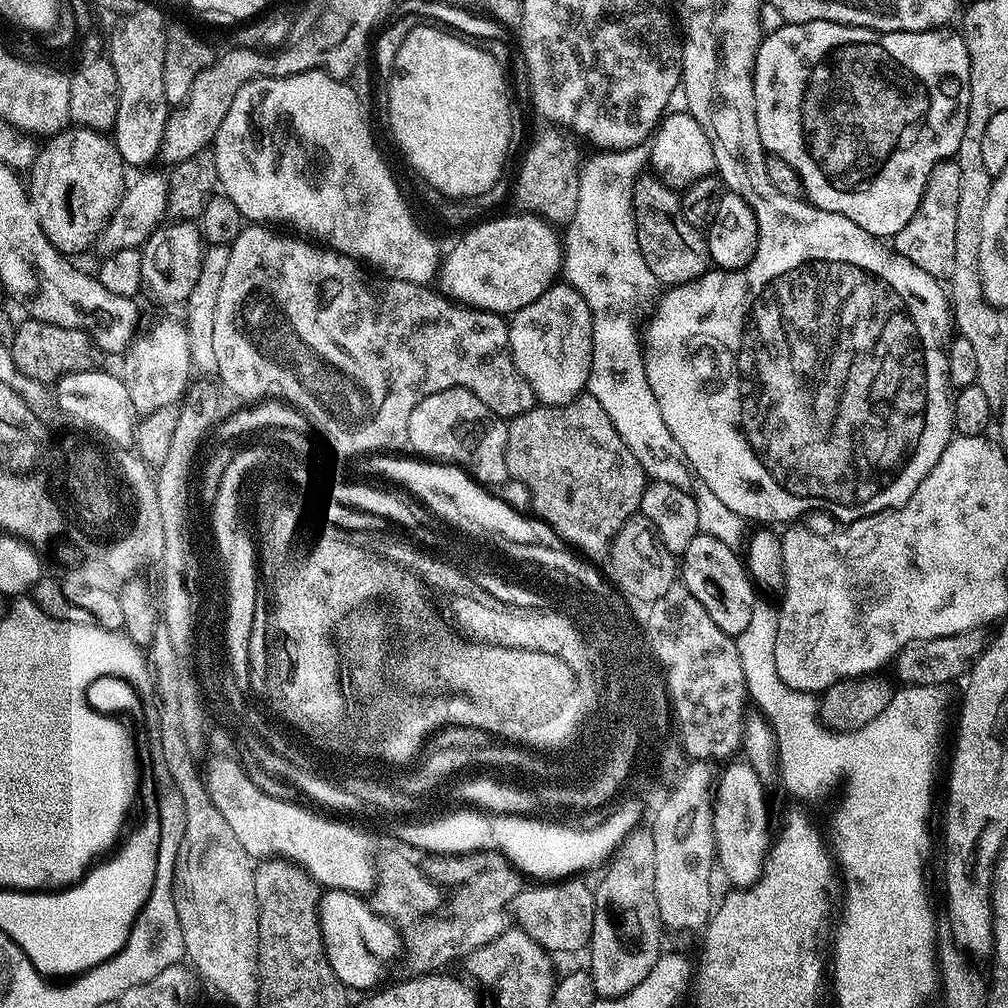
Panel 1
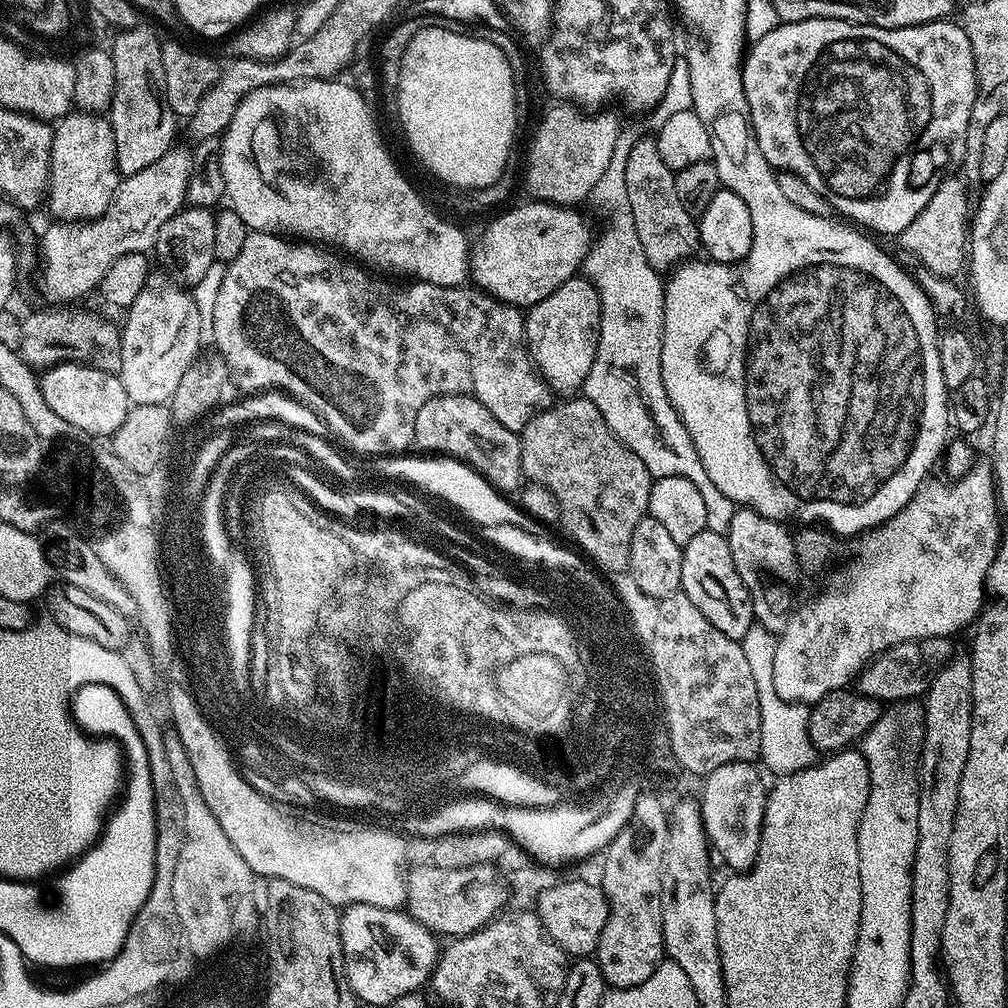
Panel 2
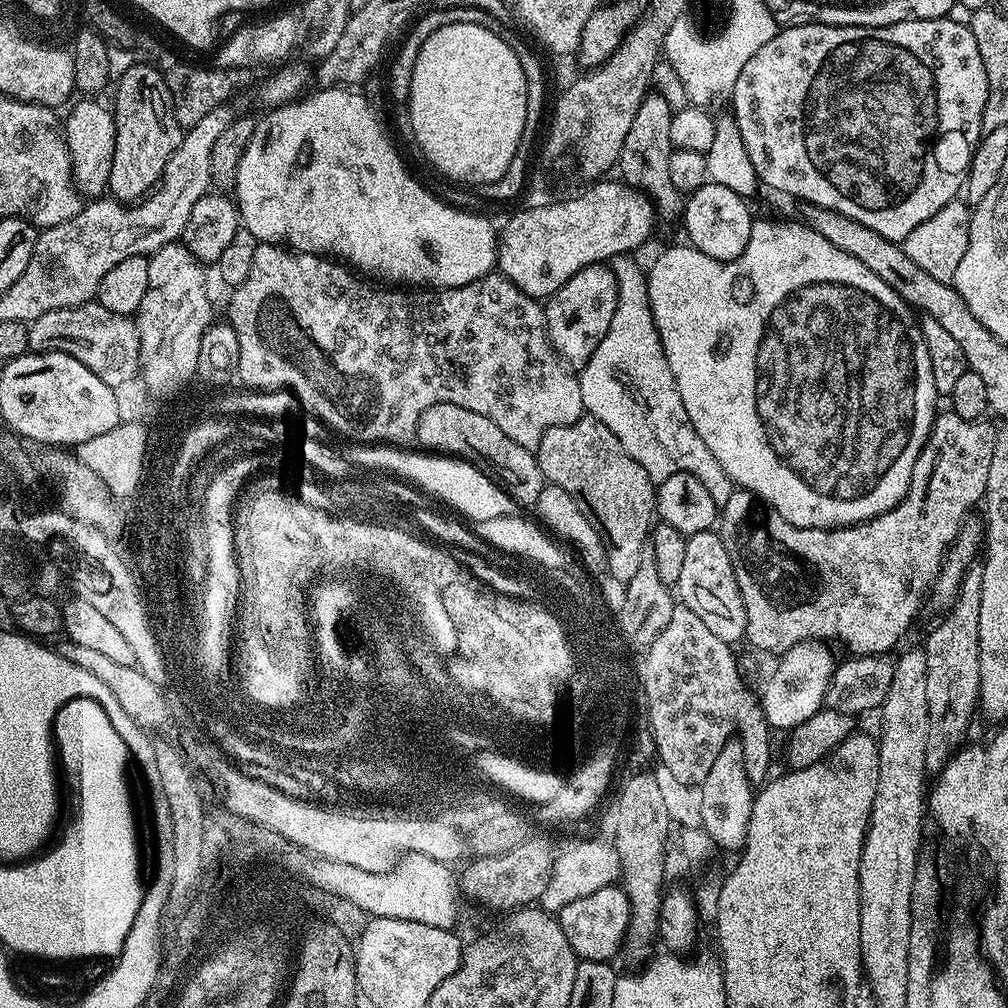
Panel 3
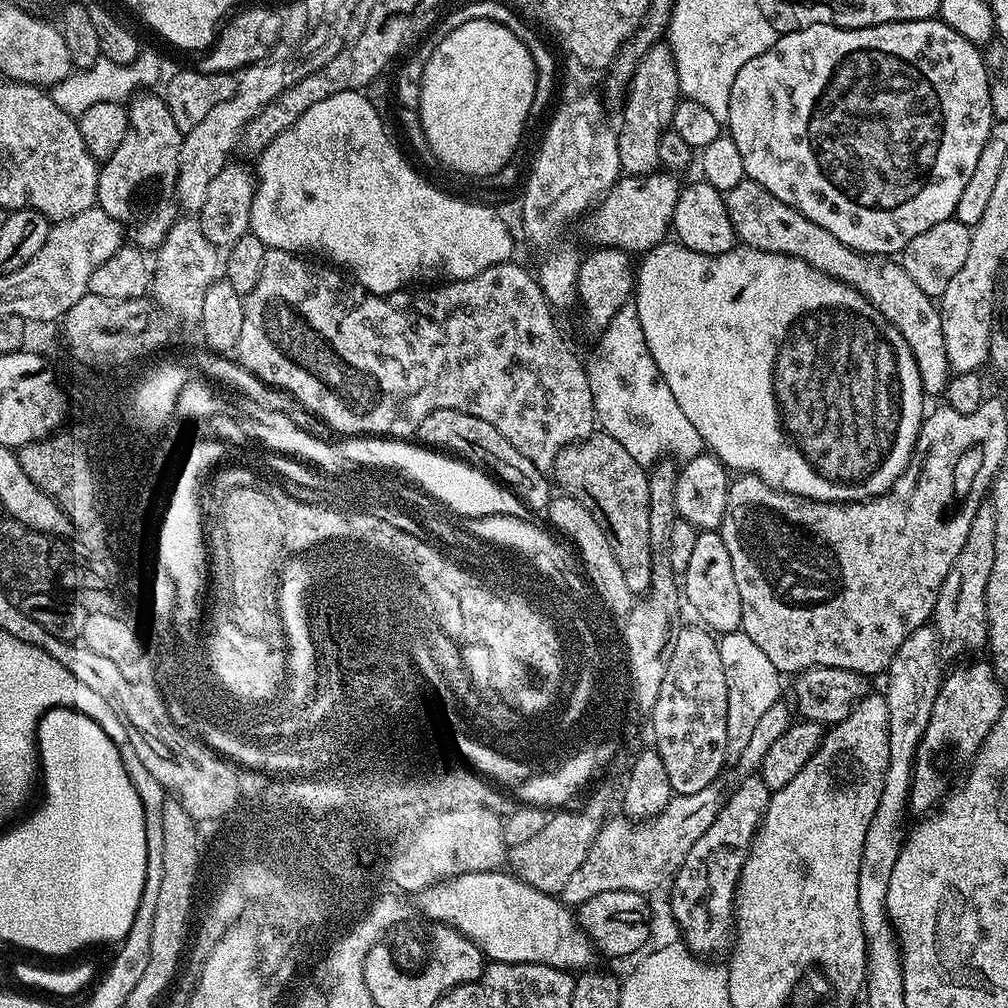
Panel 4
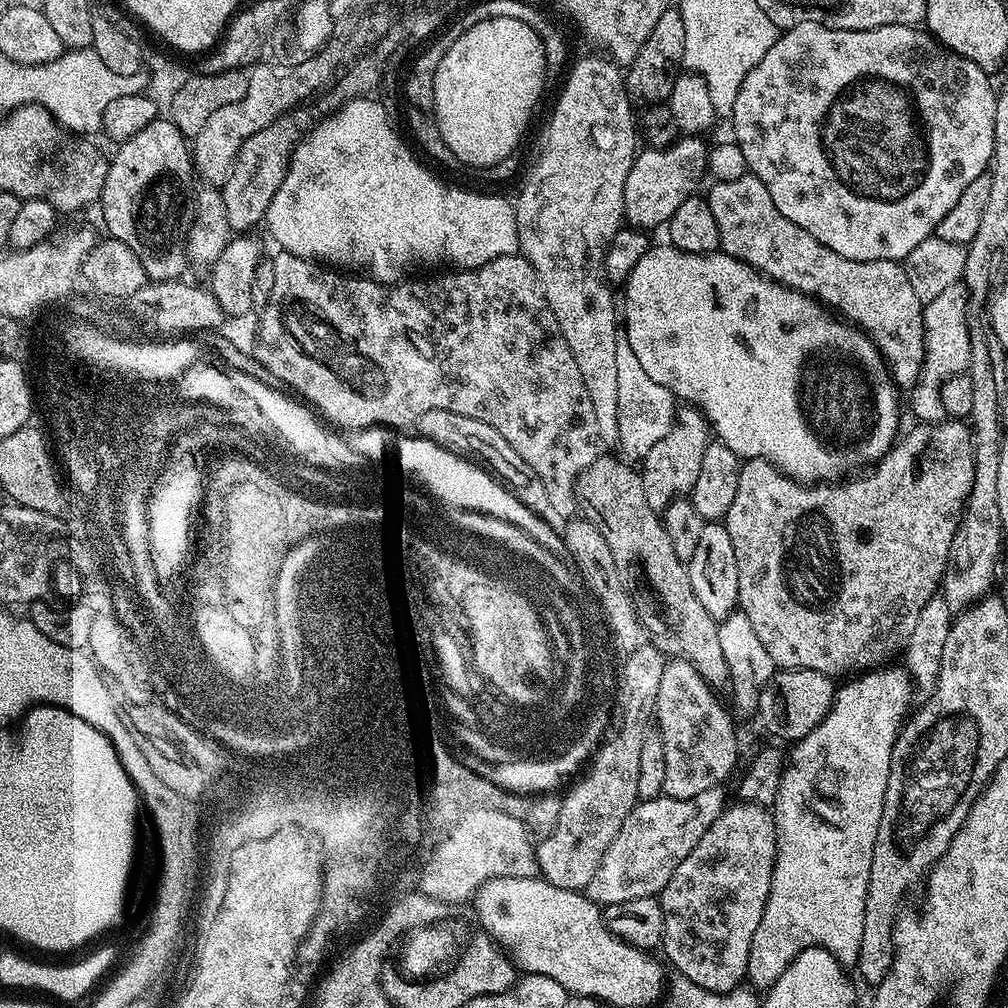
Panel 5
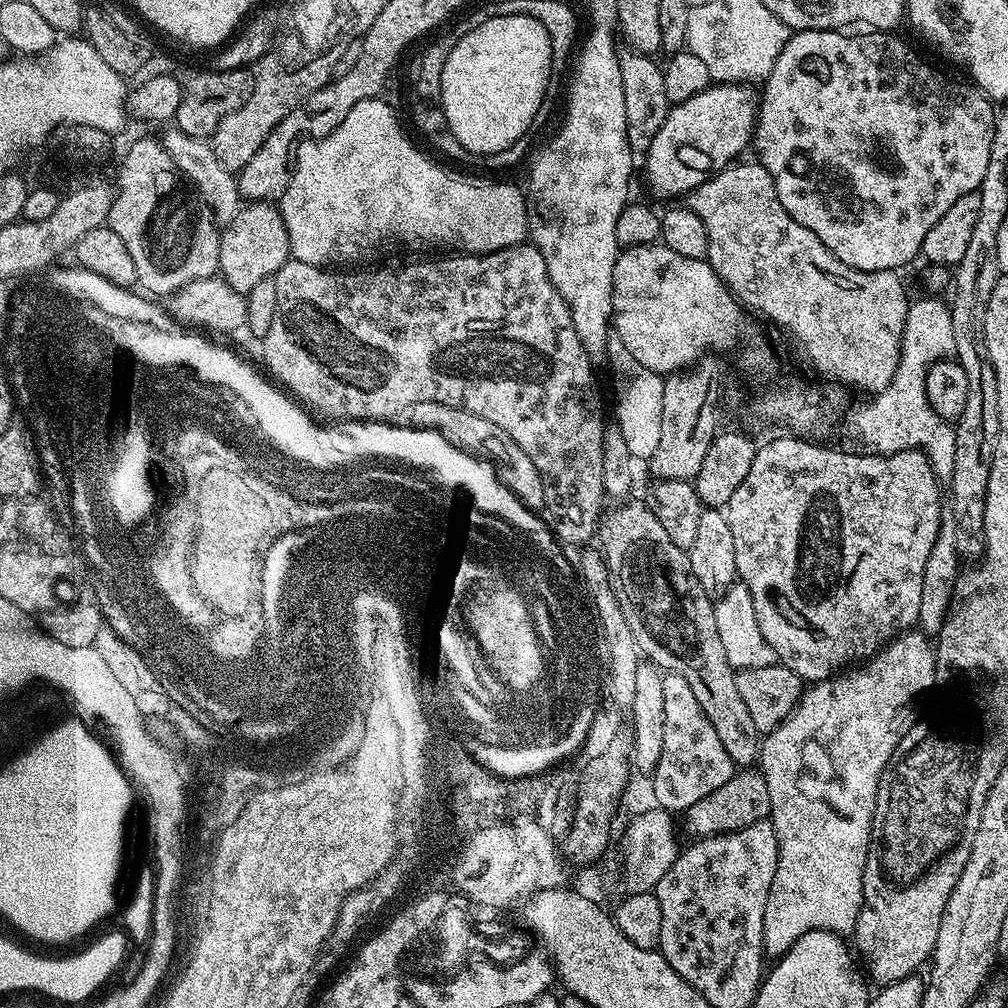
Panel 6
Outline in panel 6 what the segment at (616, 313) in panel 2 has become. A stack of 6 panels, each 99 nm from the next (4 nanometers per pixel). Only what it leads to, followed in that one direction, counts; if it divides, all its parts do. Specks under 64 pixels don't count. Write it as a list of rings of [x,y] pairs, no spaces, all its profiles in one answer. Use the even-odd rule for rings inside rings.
[[[614,334],[608,338],[606,360],[612,363],[612,376],[617,380],[615,427],[620,436],[626,438],[626,450],[630,450],[634,458],[652,456],[658,447],[658,434],[662,430],[662,390],[665,377],[639,364],[634,354],[626,350],[622,338]]]

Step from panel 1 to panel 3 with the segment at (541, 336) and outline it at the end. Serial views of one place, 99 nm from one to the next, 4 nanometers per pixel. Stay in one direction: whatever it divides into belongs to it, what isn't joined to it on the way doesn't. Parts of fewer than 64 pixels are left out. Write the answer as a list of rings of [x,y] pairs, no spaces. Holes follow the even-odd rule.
[[[607,263],[591,264],[578,270],[578,274],[567,280],[553,296],[547,297],[543,305],[552,349],[565,364],[583,366],[594,350],[598,350],[598,342],[606,338],[606,330],[610,330],[617,306],[618,286]]]

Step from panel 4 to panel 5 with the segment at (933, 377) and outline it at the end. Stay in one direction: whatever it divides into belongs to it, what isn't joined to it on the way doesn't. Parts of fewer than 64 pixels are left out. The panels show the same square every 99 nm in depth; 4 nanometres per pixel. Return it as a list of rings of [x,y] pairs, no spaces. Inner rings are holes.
[[[751,174],[733,180],[717,180],[713,188],[706,192],[710,206],[710,214],[718,222],[719,251],[727,256],[738,258],[750,267],[763,272],[772,280],[779,280],[796,292],[805,292],[827,306],[833,313],[842,313],[845,321],[867,332],[873,344],[880,349],[884,363],[888,365],[893,380],[901,389],[910,390],[920,377],[920,367],[924,365],[924,304],[914,294],[914,286],[910,286],[910,278],[906,278],[903,263],[894,260],[871,260],[858,262],[850,258],[842,258],[842,254],[834,254],[818,238],[806,234],[802,226],[794,226],[778,206],[774,206],[774,198],[770,198],[770,190],[760,179]]]

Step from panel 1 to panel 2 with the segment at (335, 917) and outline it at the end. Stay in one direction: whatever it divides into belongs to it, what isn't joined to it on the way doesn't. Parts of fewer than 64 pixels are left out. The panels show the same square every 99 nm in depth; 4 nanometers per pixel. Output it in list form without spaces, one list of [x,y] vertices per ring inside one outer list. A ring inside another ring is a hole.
[[[350,904],[340,912],[340,937],[344,951],[344,976],[357,1001],[386,1006],[400,996],[411,996],[427,985],[436,969],[438,936],[400,908],[379,908],[369,904]]]

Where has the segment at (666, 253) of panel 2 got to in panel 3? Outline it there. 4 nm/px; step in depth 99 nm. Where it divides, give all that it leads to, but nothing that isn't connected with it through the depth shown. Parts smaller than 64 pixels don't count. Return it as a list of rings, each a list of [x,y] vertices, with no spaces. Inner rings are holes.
[[[659,94],[645,96],[642,106],[638,106],[638,114],[634,114],[634,122],[630,122],[630,134],[626,134],[626,142],[622,142],[622,150],[618,161],[618,172],[623,183],[643,192],[656,206],[657,217],[661,221],[672,220],[681,215],[682,195],[670,179],[670,158],[673,152],[670,142],[670,122],[672,108],[666,98]]]

